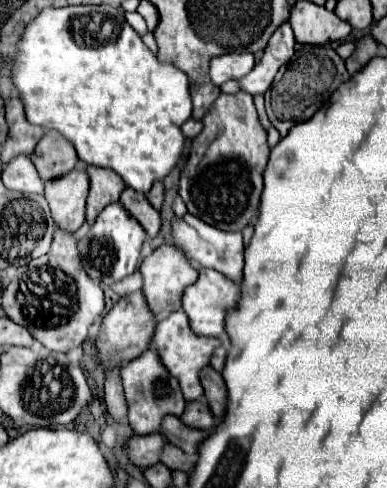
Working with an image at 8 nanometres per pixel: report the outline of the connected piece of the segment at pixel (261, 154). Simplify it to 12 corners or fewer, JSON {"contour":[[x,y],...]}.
{"contour":[[221,94],[193,144],[179,196],[241,232],[269,158],[253,96]]}

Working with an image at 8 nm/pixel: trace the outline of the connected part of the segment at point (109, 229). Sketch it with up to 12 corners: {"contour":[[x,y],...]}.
{"contour":[[119,202],[79,252],[89,276],[115,284],[141,262],[147,232]]}

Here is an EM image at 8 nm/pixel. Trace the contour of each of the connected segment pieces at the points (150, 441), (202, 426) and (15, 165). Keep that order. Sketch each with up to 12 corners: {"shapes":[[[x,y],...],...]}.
{"shapes":[[[135,436],[129,440],[129,460],[149,468],[159,462],[165,436]],[[205,400],[189,402],[181,420],[213,430],[215,420]],[[15,156],[3,168],[9,190],[41,194],[43,180],[31,158]]]}

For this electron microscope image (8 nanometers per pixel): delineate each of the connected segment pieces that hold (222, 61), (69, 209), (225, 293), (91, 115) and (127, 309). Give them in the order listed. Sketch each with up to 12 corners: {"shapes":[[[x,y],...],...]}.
{"shapes":[[[223,54],[211,60],[211,80],[221,86],[255,66],[253,54]],[[87,170],[45,182],[51,216],[61,230],[85,222]],[[201,268],[183,294],[183,310],[199,336],[225,334],[239,286]],[[113,6],[45,8],[17,48],[31,124],[149,192],[193,102]],[[141,290],[123,296],[97,336],[101,366],[135,360],[157,320]]]}

